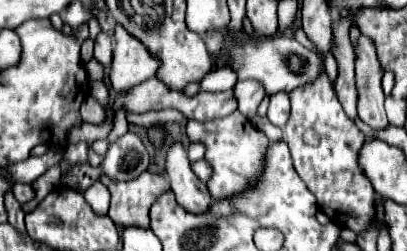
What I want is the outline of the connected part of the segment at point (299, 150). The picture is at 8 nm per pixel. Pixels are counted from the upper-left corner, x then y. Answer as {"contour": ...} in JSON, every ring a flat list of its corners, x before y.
{"contour":[[321,71,315,81,293,89,289,95,291,117,285,125,283,139,291,149,293,165,299,177,303,179,307,189,315,195,319,209,331,221,355,233,369,231,375,219,375,191,371,189,367,177,359,173,355,161,359,145,363,145,365,141,365,135,343,113,327,73]]}

